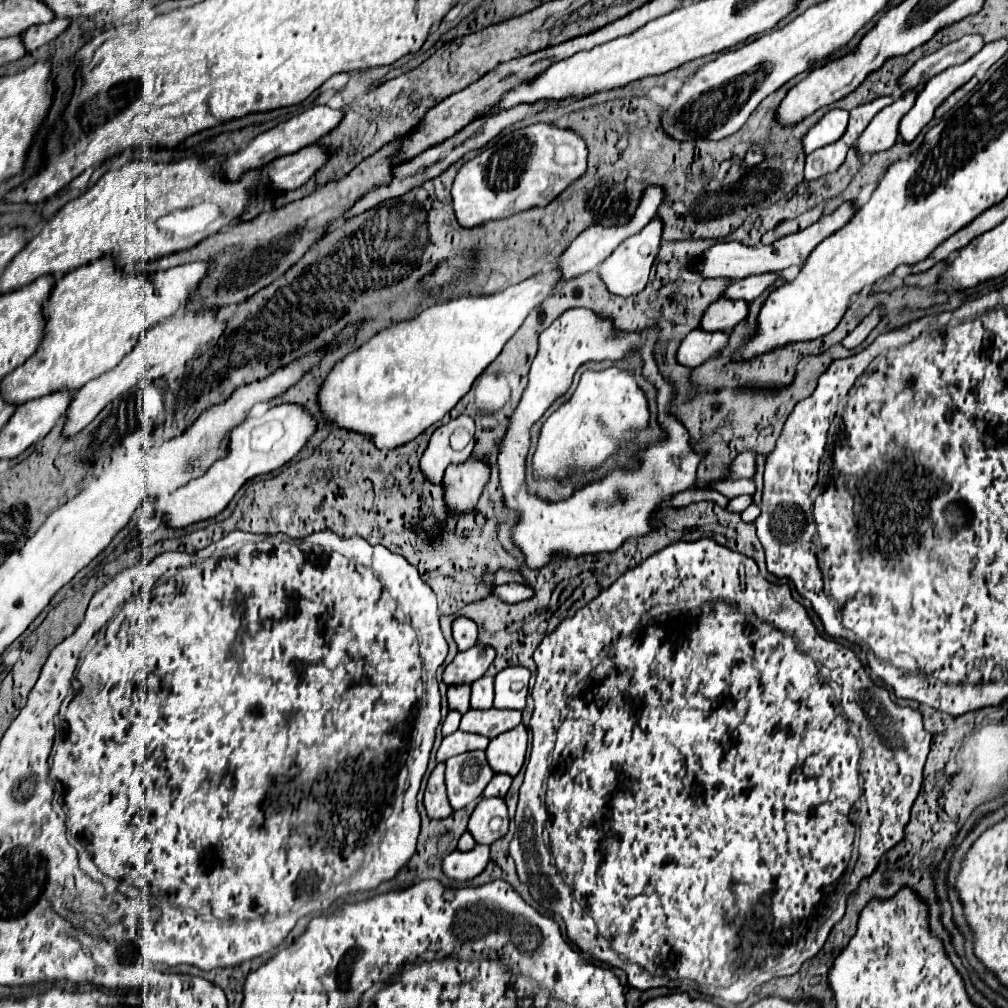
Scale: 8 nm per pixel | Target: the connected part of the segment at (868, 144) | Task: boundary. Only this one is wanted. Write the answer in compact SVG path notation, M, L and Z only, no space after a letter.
M910 88L898 100L894 100L890 106L886 106L882 112L874 116L874 120L868 124L868 128L862 132L862 136L856 142L856 148L860 154L874 154L874 152L882 152L894 146L900 134L898 124L918 98L918 92L914 90L916 88Z

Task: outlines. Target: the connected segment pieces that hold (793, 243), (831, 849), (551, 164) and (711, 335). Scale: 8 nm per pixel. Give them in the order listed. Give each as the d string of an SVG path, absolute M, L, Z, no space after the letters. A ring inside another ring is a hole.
M846 202L842 204L840 208L836 208L832 214L826 214L822 216L816 224L812 224L810 228L804 228L796 234L790 234L790 236L784 236L780 240L776 240L774 244L770 246L756 246L756 248L750 248L750 246L744 246L740 242L718 242L714 244L708 252L704 252L702 260L700 260L700 266L698 270L708 276L708 278L716 278L716 276L728 276L732 280L740 280L740 278L746 278L746 276L752 276L752 274L764 274L764 272L780 272L788 266L796 266L796 264L802 264L810 252L816 248L816 244L820 244L826 236L830 236L832 232L840 230L856 212L856 206L854 202Z
M702 538L702 540L698 540L698 542L674 542L674 544L670 544L670 546L666 546L666 548L664 548L664 550L660 550L660 552L656 552L656 554L652 554L652 556L650 556L650 558L648 558L648 560L644 560L644 562L642 562L642 564L638 564L638 566L636 566L636 568L632 568L632 570L628 570L628 572L626 572L626 574L624 574L624 576L620 576L620 578L618 578L618 580L616 580L616 582L614 582L614 584L612 584L612 586L610 586L610 588L606 588L606 590L602 590L602 592L600 592L600 594L598 594L598 596L596 596L596 598L594 598L594 600L592 600L592 602L590 602L590 604L586 604L586 606L584 606L584 608L580 608L580 610L578 610L578 612L576 612L576 616L574 616L574 618L566 618L566 620L562 620L562 624L560 624L560 626L558 626L558 628L556 628L556 630L554 630L554 632L552 632L552 634L548 634L548 636L546 636L546 638L544 638L544 640L542 640L542 644L540 644L540 646L538 646L538 648L536 648L536 652L534 652L534 662L536 662L536 666L538 666L538 672L536 672L536 684L534 684L534 688L532 688L532 698L534 698L534 714L532 714L532 720L530 720L530 730L532 730L532 734L534 734L534 736L532 736L532 752L530 752L530 760L528 760L528 764L526 764L526 774L524 774L524 784L522 784L522 786L520 786L520 798L518 798L518 808L516 808L516 816L514 816L514 820L516 820L516 826L518 826L518 830L516 830L516 834L514 834L514 838L512 838L512 842L510 842L510 854L512 854L512 858L514 858L514 862L516 862L516 870L518 870L518 876L520 876L520 880L522 880L522 882L524 882L524 884L526 884L526 886L528 886L528 890L530 890L530 894L532 894L532 898L534 898L534 900L536 900L536 902L538 902L538 904L540 904L540 908L544 908L544 910L552 910L552 912L554 912L554 914L560 914L560 916L562 916L562 918L564 918L564 924L566 924L566 928L568 928L568 938L570 938L570 940L572 940L572 942L576 942L576 944L578 944L578 946L580 946L580 948L582 948L582 950L584 950L584 952L588 952L588 954L592 954L592 956L594 956L594 958L598 958L598 960L602 960L602 962L608 962L608 964L612 964L612 966L616 966L616 968L622 968L622 964L634 964L634 962L630 962L630 960L636 960L636 964L642 964L642 968L646 968L646 970L648 970L648 972L654 972L654 974L656 974L656 972L658 972L658 970L660 970L660 966L670 966L670 962L668 962L668 960L670 960L670 952L672 952L672 956L674 956L674 970L676 970L676 974L678 974L678 976L680 976L680 978L692 978L692 980L696 980L696 982L698 982L698 984L714 984L714 986L730 986L730 984L732 984L732 982L736 982L736 980L738 980L738 978L740 978L740 976L742 976L742 974L746 974L746 972L748 972L748 970L756 970L756 972L758 972L758 970L770 970L770 968L772 968L772 966L776 966L776 962L778 962L778 960L780 960L780 954L782 954L782 952L786 952L786 950L796 950L796 948L802 948L802 946L804 946L804 944L806 944L806 942L808 942L808 938L812 938L812 934L814 934L814 932L816 932L816 930L818 930L818 926L820 926L820 924L822 924L822 922L820 922L820 920L824 920L824 910L818 910L818 908L820 908L820 906L822 906L822 902L824 902L824 900L826 900L826 896L828 896L828 894L830 894L830 890L832 890L832 888L830 888L830 886L832 886L832 884L834 884L834 882L836 882L836 880L838 880L838 878L840 878L840 876L842 876L842 872L844 872L844 870L846 870L846 866L848 866L848 860L850 860L850 852L852 852L852 842L854 842L854 836L856 836L856 826L854 826L854 816L856 816L856 810L854 810L854 802L856 802L856 800L858 800L858 798L860 798L860 786L858 786L858 776L860 776L860 774L862 774L862 778L864 778L864 798L866 798L866 806L868 806L868 814L866 814L866 818L864 818L864 820L862 820L862 824L860 824L860 846L858 846L858 860L856 860L856 866L854 866L854 870L852 870L852 874L850 874L850 880L848 880L848 884L846 884L846 886L844 886L844 892L846 892L846 894L848 894L848 892L852 892L852 890L854 890L854 888L856 888L856 886L858 886L858 882L860 882L860 880L862 880L862 878L864 878L864 876L868 876L868 872L874 872L874 868L876 868L876 866L878 866L878 862L880 862L880 858L882 858L882 854L884 854L884 852L886 852L886 850L890 850L890 848L892 848L892 846L896 846L896 844L898 844L898 842L900 842L900 840L902 840L902 836L904 836L904 826L906 826L906 822L908 822L908 818L910 818L910 808L912 808L912 802L914 802L914 800L916 800L916 796L918 796L918 790L920 790L920 784L922 784L922 768L924 768L924 762L926 762L926 756L928 756L928 750L930 750L930 734L928 734L928 732L926 732L926 730L924 730L924 724L922 724L922 714L920 714L920 710L912 710L912 708L908 708L908 706L898 706L898 704L896 704L896 702L892 702L892 700L890 700L890 692L888 692L888 690L886 690L886 688L880 688L880 686L876 686L876 684L874 684L874 682L872 682L872 680L870 680L870 676L868 676L868 674L866 674L866 672L864 672L864 668L862 668L862 664L860 664L860 660L858 660L858 658L856 658L856 656L854 656L854 652L852 652L852 650L850 650L850 648L844 648L844 646L842 646L842 644L838 644L838 642L834 642L834 640L824 640L824 638L822 638L822 636L820 636L820 634L818 634L818 632L816 632L816 628L814 628L814 624L812 624L812 620L810 620L810 616L808 616L808 612L806 612L806 610L804 610L804 606L802 606L802 604L798 604L798 602L796 602L796 600L794 600L794 598L792 598L792 592L790 592L790 588L788 588L788 584L772 584L772 582L768 582L768 580L766 580L766 578L764 578L764 576L762 576L762 574L760 574L760 570L758 570L758 566L756 566L756 562L754 562L754 560L752 560L752 558L748 558L748 556L744 556L744 554L740 554L740 552L734 552L734 550L730 550L730 548L726 548L726 546L720 546L720 544L716 544L716 542L714 542L714 540L710 540L710 538ZM858 690L860 690L860 720L852 720L852 716L850 716L850 714L854 714L854 712L848 712L848 716L846 716L846 710L844 710L844 706L842 706L842 694L848 694L848 696L856 696L856 692L858 692ZM848 718L850 718L850 720L852 720L852 722L854 722L854 724L856 724L856 726L858 726L858 736L860 736L860 738L862 738L862 752L860 752L860 748L858 748L858 742L856 742L856 736L854 736L854 734L852 734L852 730L850 730L850 724L848 724ZM724 860L726 860L726 862L728 862L728 860L730 860L730 862L732 862L732 860L734 860L734 864L726 864L726 868L722 868L722 864L720 864L720 862L724 862ZM584 914L588 914L588 915L589 915L589 916L590 916L590 917L591 917L591 918L594 918L594 922L596 922L596 926L597 926L597 928L588 928L588 926L586 926L586 924L584 924Z
M538 122L516 130L512 134L502 136L494 146L486 148L476 158L468 160L456 174L452 186L454 212L462 226L472 228L472 224L484 224L486 220L496 220L502 216L510 216L514 212L548 204L554 196L558 196L566 186L570 186L588 166L588 148L580 136L572 134L568 128L558 128L552 122Z
M696 328L682 340L678 348L678 362L684 366L696 368L704 364L706 360L710 360L712 356L720 354L720 350L728 346L728 340L730 340L730 334L726 332L720 332L720 330L706 332L706 330Z

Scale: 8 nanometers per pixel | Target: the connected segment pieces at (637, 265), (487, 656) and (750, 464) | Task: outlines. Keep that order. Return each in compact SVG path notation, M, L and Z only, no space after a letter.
M656 216L644 230L640 230L638 234L626 238L598 268L602 280L606 282L606 286L610 288L610 292L618 294L618 296L632 296L638 294L646 282L648 282L648 274L652 268L652 262L656 258L656 252L660 248L660 240L662 240L662 220Z
M474 644L472 648L458 652L456 658L444 668L442 680L444 684L472 684L480 676L486 674L488 666L494 660L494 648L492 646L482 646Z
M752 452L738 454L732 464L728 466L728 476L726 480L736 480L736 478L752 478L754 474L754 456Z

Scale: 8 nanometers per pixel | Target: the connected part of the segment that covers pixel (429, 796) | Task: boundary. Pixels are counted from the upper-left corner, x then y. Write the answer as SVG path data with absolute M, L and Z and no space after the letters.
M436 764L436 768L432 770L426 790L424 790L424 806L430 818L446 818L450 816L452 806L448 802L448 794L446 794L446 784L444 784L444 764Z

